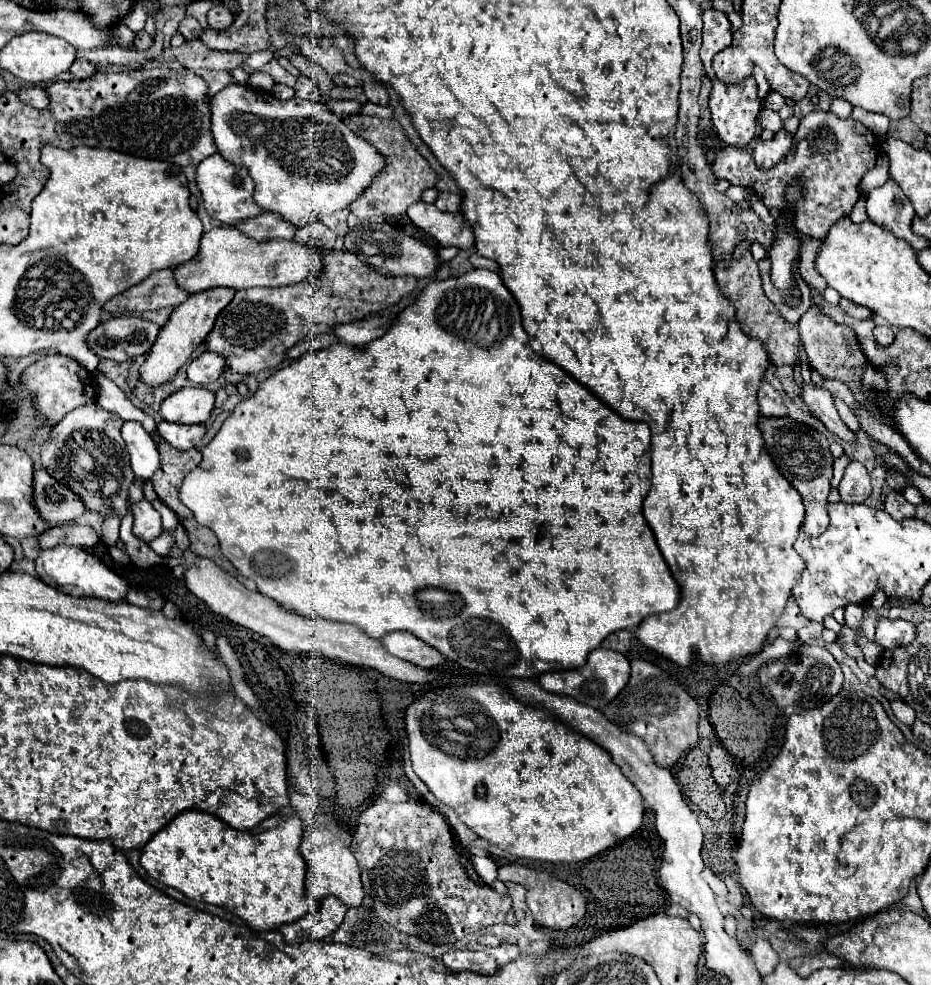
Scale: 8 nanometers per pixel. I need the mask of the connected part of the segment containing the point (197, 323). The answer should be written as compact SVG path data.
M212 288L208 292L198 292L188 296L188 300L184 304L180 304L168 324L160 330L156 344L152 346L146 362L140 366L140 380L148 386L160 386L164 382L174 380L176 372L188 362L190 354L206 340L206 336L210 334L214 320L218 316L218 312L230 304L230 300L234 298L234 290L230 288Z

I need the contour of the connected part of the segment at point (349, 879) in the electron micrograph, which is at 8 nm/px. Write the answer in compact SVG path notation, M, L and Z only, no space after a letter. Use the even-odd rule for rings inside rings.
M308 826L304 832L304 840L302 840L300 850L306 860L306 868L308 868L306 884L308 884L308 894L312 898L322 900L322 898L334 894L346 906L360 906L362 904L364 890L362 890L362 882L360 882L358 862L356 862L354 854L350 852L350 848L338 836L334 836L334 832L330 832L328 828L322 828L322 826Z

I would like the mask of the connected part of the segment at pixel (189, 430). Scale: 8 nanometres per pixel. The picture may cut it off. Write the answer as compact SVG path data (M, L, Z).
M162 420L158 424L158 432L174 448L178 448L178 450L190 450L190 448L194 448L202 440L206 428L202 424L184 426L184 424L172 424L172 422Z

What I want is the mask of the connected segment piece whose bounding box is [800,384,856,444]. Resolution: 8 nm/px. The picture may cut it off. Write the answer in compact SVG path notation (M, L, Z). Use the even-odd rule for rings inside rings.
M802 384L800 396L806 402L806 406L810 408L810 412L814 412L834 436L838 436L840 440L850 442L850 444L856 442L854 432L842 422L838 410L834 406L832 394L826 388L820 388L820 386L814 386L814 384Z

